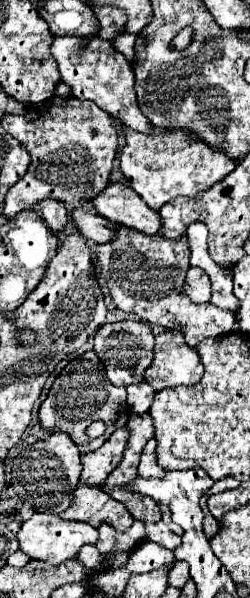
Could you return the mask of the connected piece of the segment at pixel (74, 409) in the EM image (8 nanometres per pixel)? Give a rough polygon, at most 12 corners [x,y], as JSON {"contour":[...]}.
{"contour":[[95,352],[55,378],[39,408],[47,432],[65,432],[81,454],[87,426],[103,442],[129,420],[127,392],[105,380]]}

